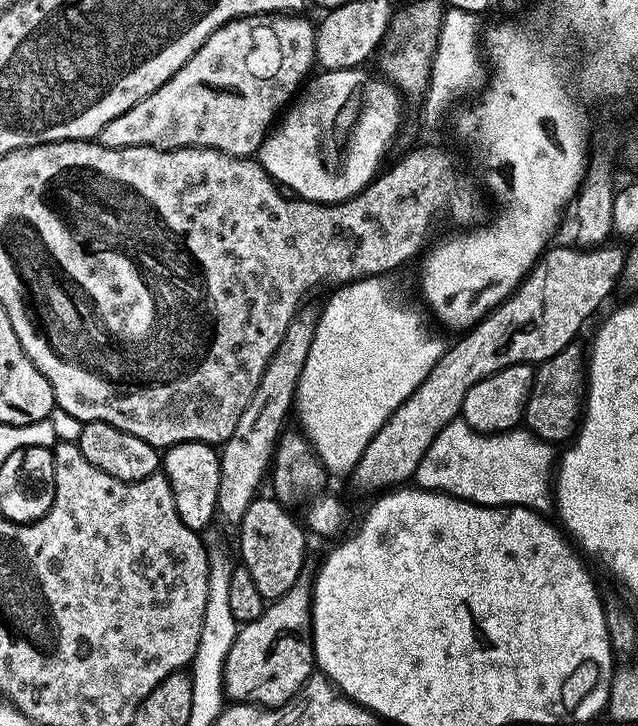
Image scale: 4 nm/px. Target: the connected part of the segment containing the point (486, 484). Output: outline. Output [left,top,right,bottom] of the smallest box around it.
[415,422,557,514]

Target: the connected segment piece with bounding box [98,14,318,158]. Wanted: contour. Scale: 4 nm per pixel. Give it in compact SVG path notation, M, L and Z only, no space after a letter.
M300 14L247 16L220 28L206 42L206 46L202 46L202 50L198 50L198 54L194 54L194 58L190 58L190 62L186 62L186 66L182 66L182 70L178 70L178 74L174 74L174 78L170 78L170 82L166 82L166 86L159 88L153 96L147 96L141 104L134 106L134 110L122 114L122 118L110 122L110 126L106 126L106 130L102 130L102 134L98 137L99 143L104 144L107 148L161 148L164 152L173 152L179 148L209 148L225 152L228 156L255 157L265 140L268 139L270 129L281 119L285 109L297 99L298 93L305 87L309 77L313 75L312 67L314 69L317 67L317 25L303 20L304 18Z

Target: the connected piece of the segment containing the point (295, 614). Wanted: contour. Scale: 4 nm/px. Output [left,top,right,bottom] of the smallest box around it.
[224,577,315,708]

